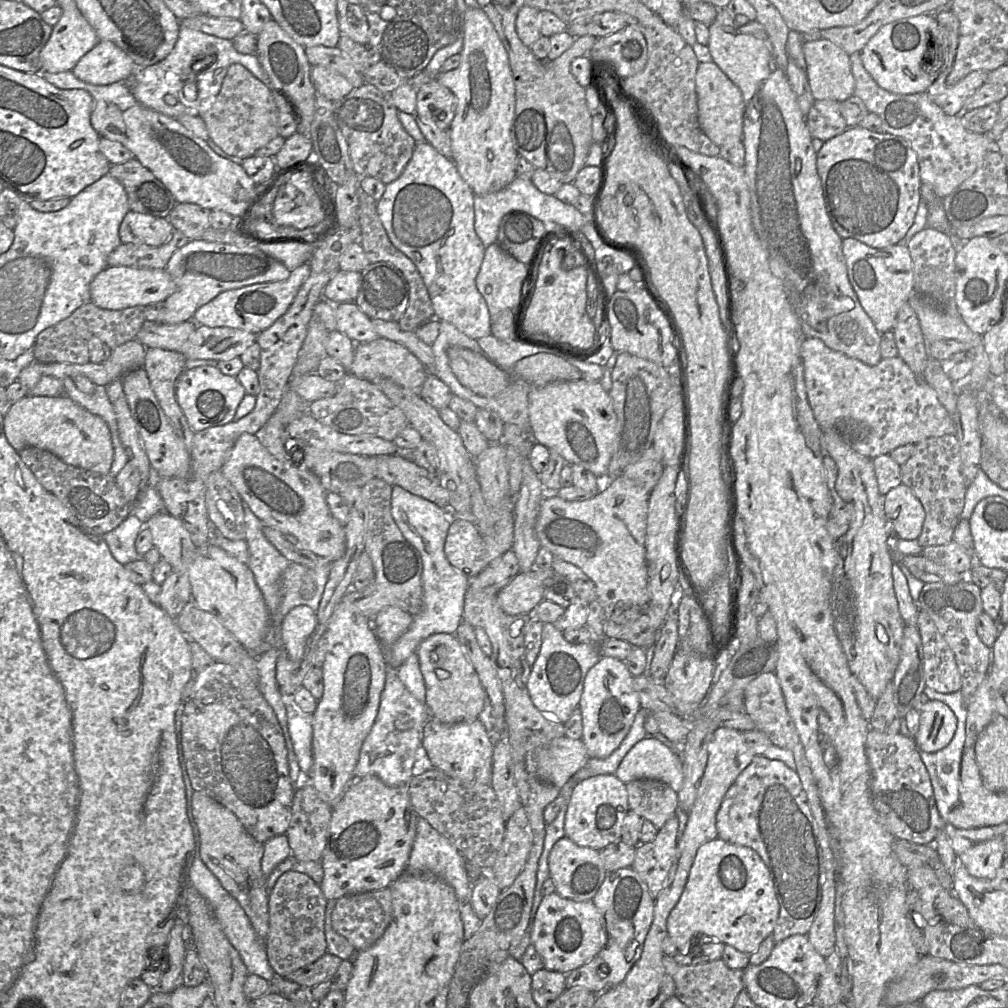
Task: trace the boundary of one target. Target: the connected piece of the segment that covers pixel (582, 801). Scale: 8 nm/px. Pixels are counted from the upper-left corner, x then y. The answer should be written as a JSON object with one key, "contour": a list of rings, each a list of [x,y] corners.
{"contour":[[[615,774],[592,776],[578,783],[571,793],[564,820],[565,836],[578,846],[602,850],[621,840],[622,825],[629,811],[626,784]]]}

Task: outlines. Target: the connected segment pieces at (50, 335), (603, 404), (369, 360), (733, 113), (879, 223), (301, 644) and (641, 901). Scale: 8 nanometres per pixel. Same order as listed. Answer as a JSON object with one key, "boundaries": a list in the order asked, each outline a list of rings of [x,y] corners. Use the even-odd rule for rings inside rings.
{"boundaries":[[[[89,302],[77,308],[69,317],[60,321],[59,323],[46,328],[37,335],[33,346],[34,361],[42,364],[50,363],[71,363],[71,364],[85,364],[89,361],[88,342],[92,338],[100,339],[109,349],[114,349],[125,342],[134,340],[137,333],[141,329],[144,318],[145,307],[134,306],[122,310],[107,310],[102,309]]],[[[585,380],[575,381],[554,381],[545,386],[532,386],[528,394],[529,402],[529,421],[532,433],[539,444],[547,447],[549,450],[557,451],[566,461],[567,464],[578,464],[590,470],[599,479],[606,479],[608,472],[608,465],[611,460],[612,454],[616,449],[617,437],[617,417],[613,409],[613,404],[609,392],[605,391],[599,381],[588,382]]],[[[385,338],[356,344],[354,359],[347,373],[371,382],[379,378],[390,378],[397,384],[414,391],[419,391],[428,375],[426,368],[410,351]]],[[[699,62],[695,81],[698,122],[704,134],[718,147],[743,141],[744,101],[740,89],[714,62]]],[[[860,126],[850,127],[823,144],[817,153],[816,165],[828,216],[842,239],[853,238],[872,248],[886,248],[905,237],[921,202],[922,181],[916,153],[904,138],[871,132]]],[[[306,605],[292,608],[281,624],[282,649],[292,661],[300,661],[304,656],[306,643],[315,630],[316,614]]],[[[627,867],[608,872],[592,902],[602,916],[605,931],[605,943],[597,956],[609,967],[607,988],[611,988],[623,982],[640,959],[653,921],[655,899],[639,874],[632,867]]]]}

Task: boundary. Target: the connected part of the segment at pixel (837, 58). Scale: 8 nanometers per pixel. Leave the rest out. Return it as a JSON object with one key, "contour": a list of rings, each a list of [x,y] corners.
{"contour":[[[827,39],[804,41],[806,75],[815,100],[842,102],[854,95],[849,55]]]}

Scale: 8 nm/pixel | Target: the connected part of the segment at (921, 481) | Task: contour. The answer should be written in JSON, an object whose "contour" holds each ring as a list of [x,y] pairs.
{"contour":[[[950,434],[925,439],[915,444],[915,448],[914,454],[901,466],[901,482],[913,491],[925,512],[922,531],[917,542],[922,548],[945,545],[952,541],[954,530],[961,519],[967,490],[961,472],[960,443],[955,435]]]}

